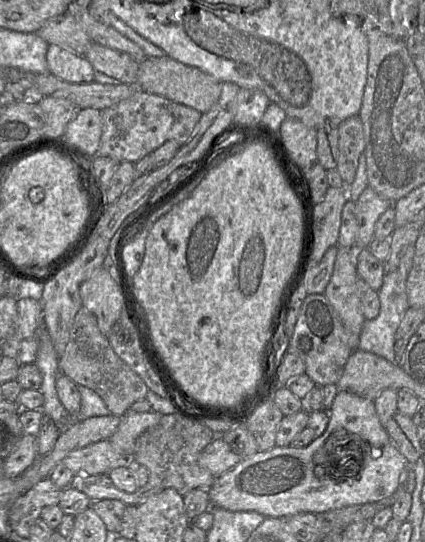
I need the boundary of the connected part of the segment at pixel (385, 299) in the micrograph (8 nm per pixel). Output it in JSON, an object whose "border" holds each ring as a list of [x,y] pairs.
{"border":[[[398,270],[385,273],[382,286],[377,291],[380,300],[379,314],[374,319],[365,319],[358,349],[398,363],[394,343],[395,333],[409,308],[406,280],[401,278]]]}

